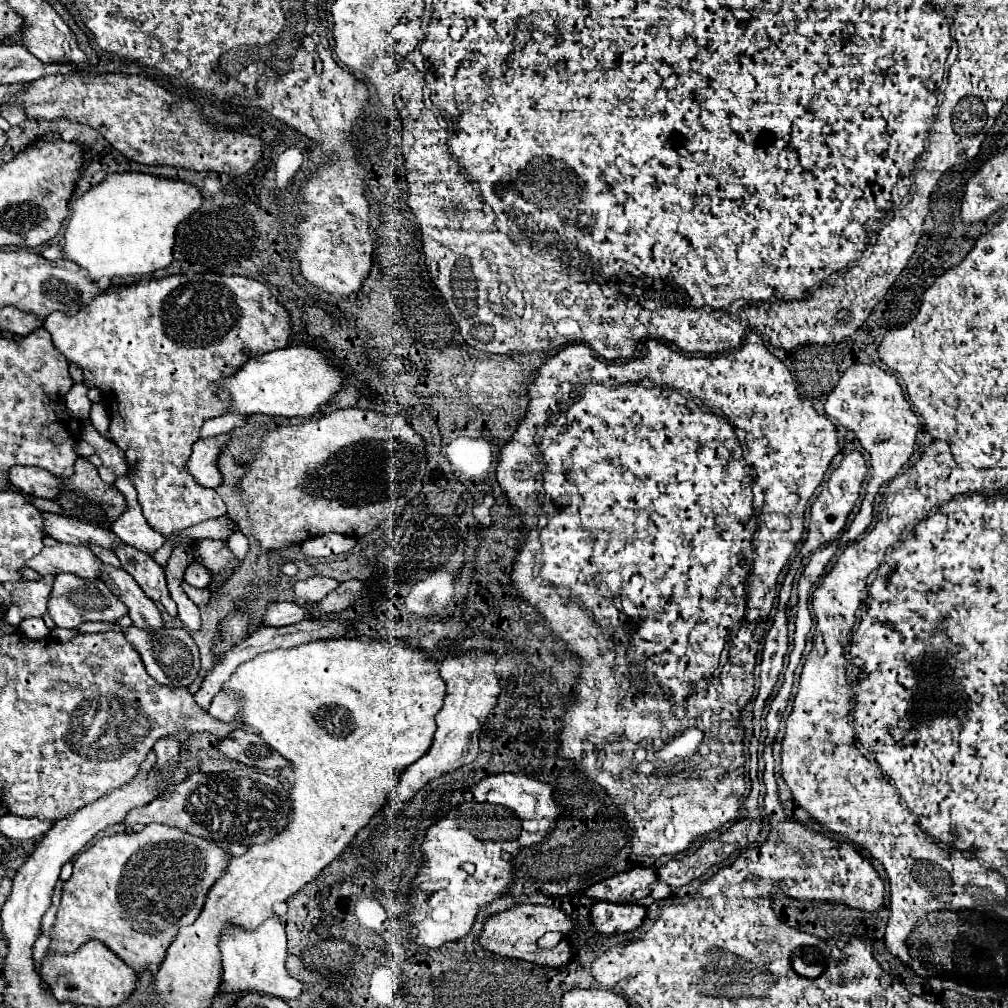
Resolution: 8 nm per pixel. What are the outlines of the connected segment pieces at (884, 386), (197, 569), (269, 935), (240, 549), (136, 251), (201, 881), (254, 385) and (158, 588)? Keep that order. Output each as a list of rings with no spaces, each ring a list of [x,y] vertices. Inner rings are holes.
[[[853,364],[851,368],[847,368],[843,372],[837,388],[833,388],[833,392],[829,394],[829,398],[825,402],[825,414],[827,416],[831,414],[831,418],[835,422],[839,422],[841,426],[845,426],[847,430],[853,430],[855,436],[859,438],[861,446],[871,456],[873,476],[865,490],[867,496],[863,498],[861,510],[853,518],[851,528],[843,534],[843,542],[849,542],[849,540],[855,540],[871,524],[871,520],[873,520],[871,504],[873,504],[873,498],[875,498],[879,486],[883,482],[889,482],[891,478],[895,478],[901,472],[903,464],[911,458],[915,436],[919,430],[919,418],[915,416],[909,402],[905,400],[897,378],[877,366],[867,366],[867,364]],[[863,504],[869,504],[869,506],[863,506]]]
[[[191,562],[185,572],[185,582],[195,588],[207,588],[211,582],[211,572],[205,566],[201,566],[199,562]]]
[[[271,916],[255,930],[237,926],[225,926],[219,938],[219,950],[223,956],[223,990],[225,992],[261,992],[277,998],[297,998],[303,990],[303,982],[291,978],[285,970],[287,938],[279,922],[279,916]]]
[[[235,530],[235,532],[229,536],[227,546],[229,546],[229,550],[233,552],[233,556],[235,556],[235,560],[237,560],[235,570],[237,570],[237,568],[241,568],[241,564],[243,564],[245,556],[247,556],[247,552],[249,552],[249,540],[247,540],[247,536],[245,536],[245,534],[241,534],[239,530]]]
[[[137,172],[111,174],[101,184],[93,186],[89,192],[85,192],[83,196],[71,202],[71,216],[65,226],[65,236],[61,240],[63,256],[79,264],[83,270],[87,270],[93,282],[153,274],[171,264],[175,228],[199,206],[201,206],[201,194],[197,188],[189,184],[155,178],[149,174],[137,174]]]
[[[147,824],[143,832],[137,834],[115,834],[101,838],[83,850],[73,862],[73,876],[63,886],[61,906],[51,930],[53,940],[49,950],[69,954],[89,938],[97,938],[125,964],[133,966],[135,972],[141,972],[149,966],[155,968],[165,958],[169,944],[177,936],[177,930],[191,924],[199,916],[205,896],[217,876],[221,876],[225,870],[225,864],[227,854],[211,840],[187,834],[167,824]]]
[[[291,346],[291,348],[281,348],[281,350],[267,352],[263,356],[251,358],[245,366],[241,366],[237,370],[237,374],[215,382],[215,386],[219,390],[229,392],[229,400],[227,400],[229,406],[227,406],[225,414],[235,412],[241,416],[265,414],[265,416],[285,416],[285,418],[307,418],[307,416],[317,414],[319,408],[339,390],[341,374],[327,362],[323,352],[319,352],[315,348],[307,348],[307,346]]]
[[[121,542],[121,546],[117,546],[115,556],[121,560],[121,568],[125,568],[137,580],[137,584],[143,588],[143,592],[149,598],[159,600],[171,616],[177,616],[177,606],[169,594],[165,572],[153,560],[153,556],[149,556],[125,542]]]

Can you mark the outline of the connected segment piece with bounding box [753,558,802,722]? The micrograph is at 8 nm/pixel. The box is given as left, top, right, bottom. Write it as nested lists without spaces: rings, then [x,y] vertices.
[[[794,558],[790,565],[790,570],[786,574],[783,584],[780,588],[777,613],[774,616],[774,622],[768,631],[763,646],[763,658],[761,658],[761,672],[759,672],[759,690],[753,700],[755,710],[753,710],[753,722],[759,722],[763,716],[763,708],[767,698],[773,692],[773,686],[777,684],[779,672],[783,668],[783,660],[789,644],[788,639],[788,620],[786,616],[786,604],[789,601],[794,575],[798,567],[801,566],[801,558]]]

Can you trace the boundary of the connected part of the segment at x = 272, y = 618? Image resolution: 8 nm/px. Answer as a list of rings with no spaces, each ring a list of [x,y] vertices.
[[[277,602],[277,604],[267,606],[263,624],[265,626],[289,626],[289,624],[305,620],[307,616],[309,616],[307,610],[295,602]]]

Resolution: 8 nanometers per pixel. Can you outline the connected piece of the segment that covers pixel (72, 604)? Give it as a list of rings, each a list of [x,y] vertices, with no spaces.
[[[71,572],[57,574],[53,582],[53,590],[49,594],[47,614],[53,618],[55,626],[59,628],[77,628],[83,622],[99,620],[99,622],[117,622],[121,616],[127,614],[125,604],[115,598],[109,588],[97,580],[81,580],[81,576],[71,576]]]

